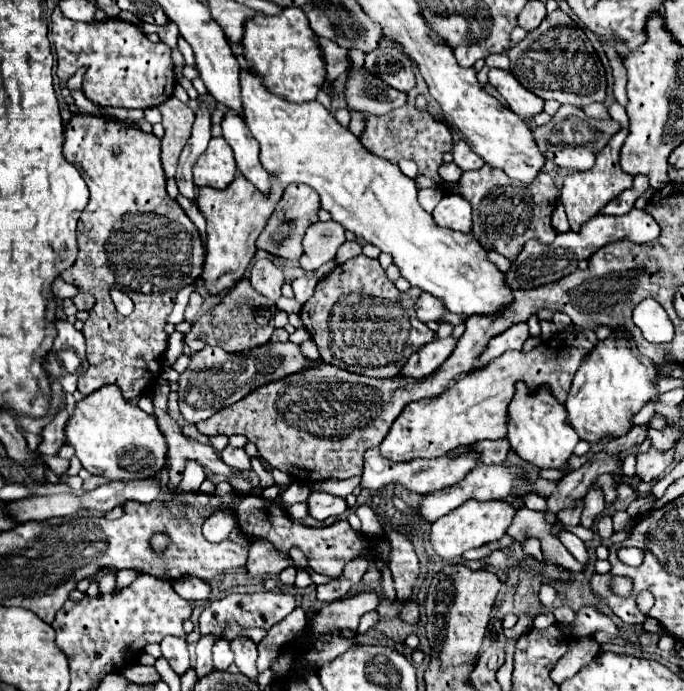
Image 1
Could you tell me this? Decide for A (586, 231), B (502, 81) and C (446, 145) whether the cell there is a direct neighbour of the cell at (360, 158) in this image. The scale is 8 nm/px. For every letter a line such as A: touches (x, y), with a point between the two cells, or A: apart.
A: touches (505, 282)
B: apart
C: touches (374, 153)

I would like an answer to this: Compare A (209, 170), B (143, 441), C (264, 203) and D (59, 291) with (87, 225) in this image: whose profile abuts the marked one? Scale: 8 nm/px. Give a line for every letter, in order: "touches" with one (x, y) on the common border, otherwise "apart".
A: apart
B: touches (109, 384)
C: touches (204, 259)
D: touches (69, 283)

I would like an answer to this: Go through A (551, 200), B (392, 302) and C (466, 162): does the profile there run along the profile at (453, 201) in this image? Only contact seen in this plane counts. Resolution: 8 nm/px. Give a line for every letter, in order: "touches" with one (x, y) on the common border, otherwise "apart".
A: touches (471, 210)
B: apart
C: apart

